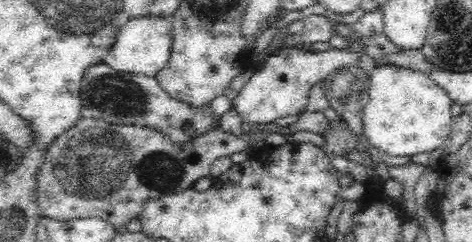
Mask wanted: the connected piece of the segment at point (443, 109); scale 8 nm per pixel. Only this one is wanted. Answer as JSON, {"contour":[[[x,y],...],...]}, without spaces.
{"contour":[[[377,65],[369,73],[369,101],[363,107],[363,132],[371,146],[391,157],[407,157],[417,153],[427,153],[437,149],[448,139],[454,126],[451,116],[453,101],[448,93],[437,85],[426,73],[398,65]]]}

